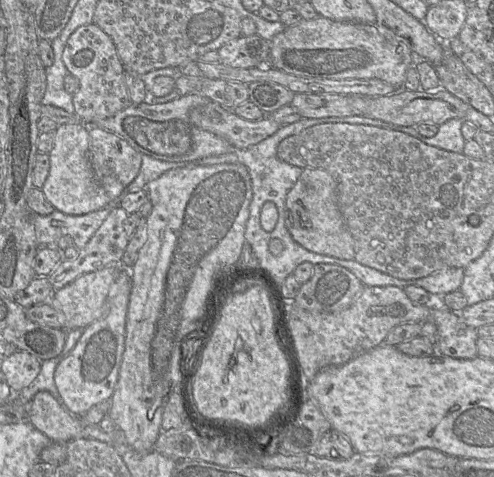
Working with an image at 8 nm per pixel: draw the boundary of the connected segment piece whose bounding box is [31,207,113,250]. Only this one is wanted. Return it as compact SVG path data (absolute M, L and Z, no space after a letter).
M113 207L99 209L84 215L68 215L59 210L42 216L31 214L35 228L36 239L40 247L55 246L56 241L64 235L72 237L74 246L82 249L104 220L113 210Z

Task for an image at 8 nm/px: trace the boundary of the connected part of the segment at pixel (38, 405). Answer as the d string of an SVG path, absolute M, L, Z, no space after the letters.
M39 391L28 404L28 421L52 442L78 438L86 425L81 416L70 413L49 391Z

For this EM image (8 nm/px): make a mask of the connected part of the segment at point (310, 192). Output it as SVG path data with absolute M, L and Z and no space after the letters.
M303 169L287 194L285 223L293 239L305 249L339 259L354 259L355 241L338 206L336 181L326 170Z

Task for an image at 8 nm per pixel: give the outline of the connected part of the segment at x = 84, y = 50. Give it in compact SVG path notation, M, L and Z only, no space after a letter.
M95 23L78 27L69 37L63 51L63 62L68 73L80 82L79 90L73 94L75 114L87 127L114 116L132 102L125 81L125 68L119 58L115 44Z

